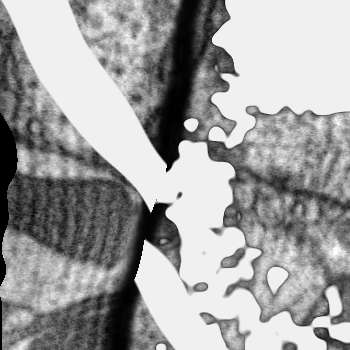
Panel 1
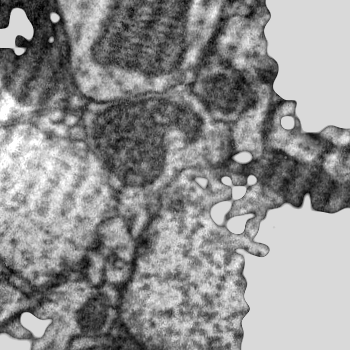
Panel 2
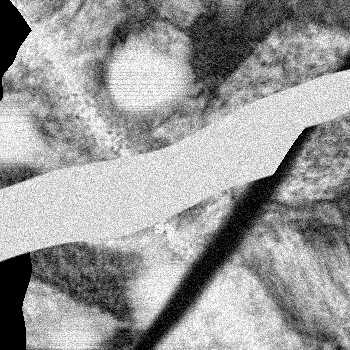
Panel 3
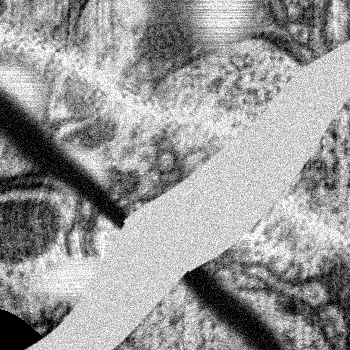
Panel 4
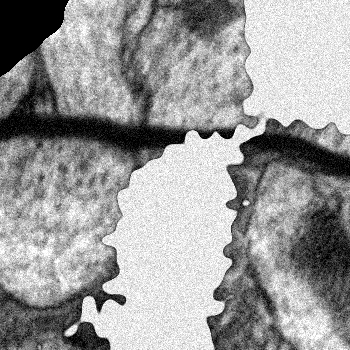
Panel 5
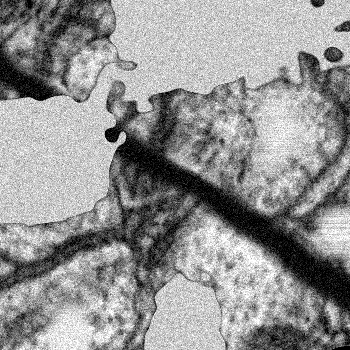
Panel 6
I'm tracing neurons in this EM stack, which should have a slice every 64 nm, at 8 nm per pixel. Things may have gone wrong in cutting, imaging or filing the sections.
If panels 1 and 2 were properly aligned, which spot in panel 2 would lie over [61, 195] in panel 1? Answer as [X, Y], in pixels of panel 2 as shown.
[172, 13]

